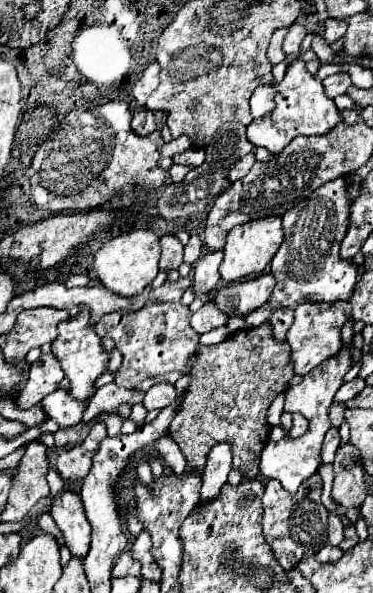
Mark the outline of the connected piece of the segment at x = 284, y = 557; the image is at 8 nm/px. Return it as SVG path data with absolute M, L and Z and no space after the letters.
M318 472L312 474L308 480L304 480L298 492L294 494L286 492L276 480L270 480L266 484L266 492L262 498L264 502L262 528L274 558L286 572L296 568L298 560L304 554L316 554L316 550L328 544L328 510L324 508L320 494L322 494L322 478Z

